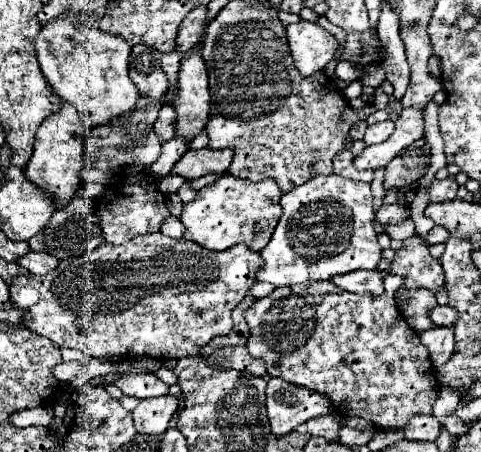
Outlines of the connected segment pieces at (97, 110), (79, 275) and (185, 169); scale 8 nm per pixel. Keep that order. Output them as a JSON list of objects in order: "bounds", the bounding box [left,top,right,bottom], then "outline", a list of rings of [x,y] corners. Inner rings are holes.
[{"bounds":[35,14,141,132],"outline":[[[75,14],[47,22],[35,38],[35,48],[47,84],[63,102],[77,108],[87,132],[131,114],[141,98],[139,88],[129,78],[131,46],[119,36],[81,24]]]},{"bounds":[9,232,263,360],"outline":[[[161,232],[157,234],[149,234],[149,236],[137,236],[133,238],[131,242],[127,244],[101,244],[99,248],[95,248],[93,252],[85,254],[85,256],[79,256],[79,258],[67,258],[67,260],[61,260],[59,266],[55,270],[51,270],[47,276],[19,276],[11,286],[9,286],[9,292],[11,292],[11,302],[21,308],[23,312],[29,312],[25,314],[25,322],[27,322],[27,328],[33,330],[35,334],[39,336],[45,336],[49,338],[53,344],[57,344],[59,348],[77,348],[81,352],[85,352],[87,356],[93,356],[93,358],[133,358],[133,356],[151,356],[151,358],[157,358],[157,360],[169,360],[169,358],[185,358],[185,356],[199,356],[199,350],[215,336],[225,336],[227,332],[231,332],[231,310],[245,298],[245,294],[253,288],[253,284],[257,282],[255,280],[255,272],[259,272],[259,268],[263,266],[263,258],[259,252],[253,252],[251,248],[239,244],[239,246],[233,246],[229,250],[223,250],[223,252],[211,252],[211,250],[205,250],[201,248],[199,244],[195,242],[187,242],[183,238],[169,238],[169,236],[163,236]]]},{"bounds":[171,148,233,180],"outline":[[[211,148],[187,150],[183,158],[173,166],[171,174],[179,174],[187,180],[195,180],[211,172],[225,174],[229,170],[231,160],[233,160],[233,154],[229,152],[229,148],[227,150],[211,150]]]}]

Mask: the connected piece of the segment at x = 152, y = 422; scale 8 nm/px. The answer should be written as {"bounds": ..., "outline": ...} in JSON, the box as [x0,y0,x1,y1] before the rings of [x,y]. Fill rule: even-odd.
{"bounds":[133,396,179,434],"outline":[[[175,396],[147,398],[133,410],[135,430],[139,434],[163,434],[169,428],[171,416],[177,412],[179,400]]]}

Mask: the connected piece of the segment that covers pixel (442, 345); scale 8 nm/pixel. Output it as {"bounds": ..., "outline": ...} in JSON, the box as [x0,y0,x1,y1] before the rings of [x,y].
{"bounds":[421,328,455,368],"outline":[[[431,328],[421,336],[421,342],[427,346],[429,350],[429,358],[433,362],[435,368],[443,366],[451,356],[453,356],[453,348],[455,348],[455,340],[453,340],[453,332],[451,328]]]}

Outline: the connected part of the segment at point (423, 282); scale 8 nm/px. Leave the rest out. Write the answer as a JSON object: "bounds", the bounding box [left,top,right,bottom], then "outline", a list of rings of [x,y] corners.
{"bounds":[387,236,445,294],"outline":[[[411,236],[403,242],[403,248],[395,252],[387,274],[403,278],[399,288],[427,288],[437,294],[445,286],[445,276],[439,260],[429,254],[429,244],[419,236]]]}

